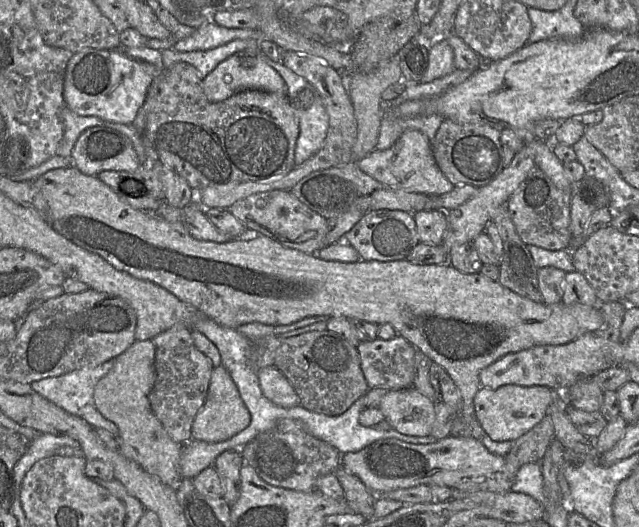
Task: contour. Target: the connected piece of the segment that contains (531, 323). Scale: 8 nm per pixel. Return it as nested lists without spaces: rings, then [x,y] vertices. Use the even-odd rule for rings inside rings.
[[[75,166],[51,170],[38,177],[37,181],[39,181],[39,187],[49,207],[49,224],[56,232],[77,246],[101,256],[115,269],[126,272],[135,278],[147,280],[161,286],[179,300],[192,305],[207,318],[223,327],[237,329],[239,326],[253,322],[267,325],[286,325],[309,316],[325,316],[327,318],[340,317],[349,320],[360,319],[377,325],[384,323],[391,324],[398,335],[404,337],[417,350],[423,352],[432,362],[440,365],[448,373],[461,393],[462,407],[460,414],[462,417],[464,415],[470,415],[473,418],[474,416],[474,397],[481,388],[479,374],[482,369],[509,353],[515,353],[541,345],[564,345],[585,333],[596,332],[604,325],[604,317],[599,306],[592,307],[583,304],[565,305],[562,302],[558,304],[536,303],[510,291],[502,286],[499,281],[490,280],[480,273],[462,273],[448,262],[443,264],[419,265],[413,264],[406,259],[396,261],[360,260],[353,263],[325,261],[313,255],[304,254],[300,251],[284,247],[275,240],[260,235],[253,230],[247,230],[242,237],[224,243],[198,240],[192,237],[181,223],[167,222],[156,217],[152,213],[153,211],[138,210],[131,207],[122,201],[109,186],[99,180],[97,175],[85,175]]]

